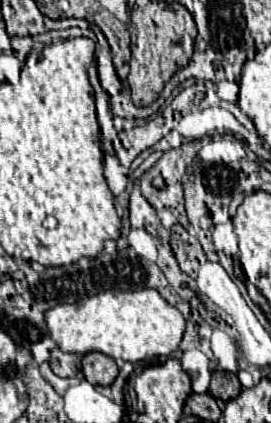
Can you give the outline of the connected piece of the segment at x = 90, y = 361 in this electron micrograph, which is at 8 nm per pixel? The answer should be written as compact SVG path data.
M91 351L87 355L83 355L81 361L81 371L85 375L85 379L93 385L111 385L113 379L117 377L117 363L113 357Z

